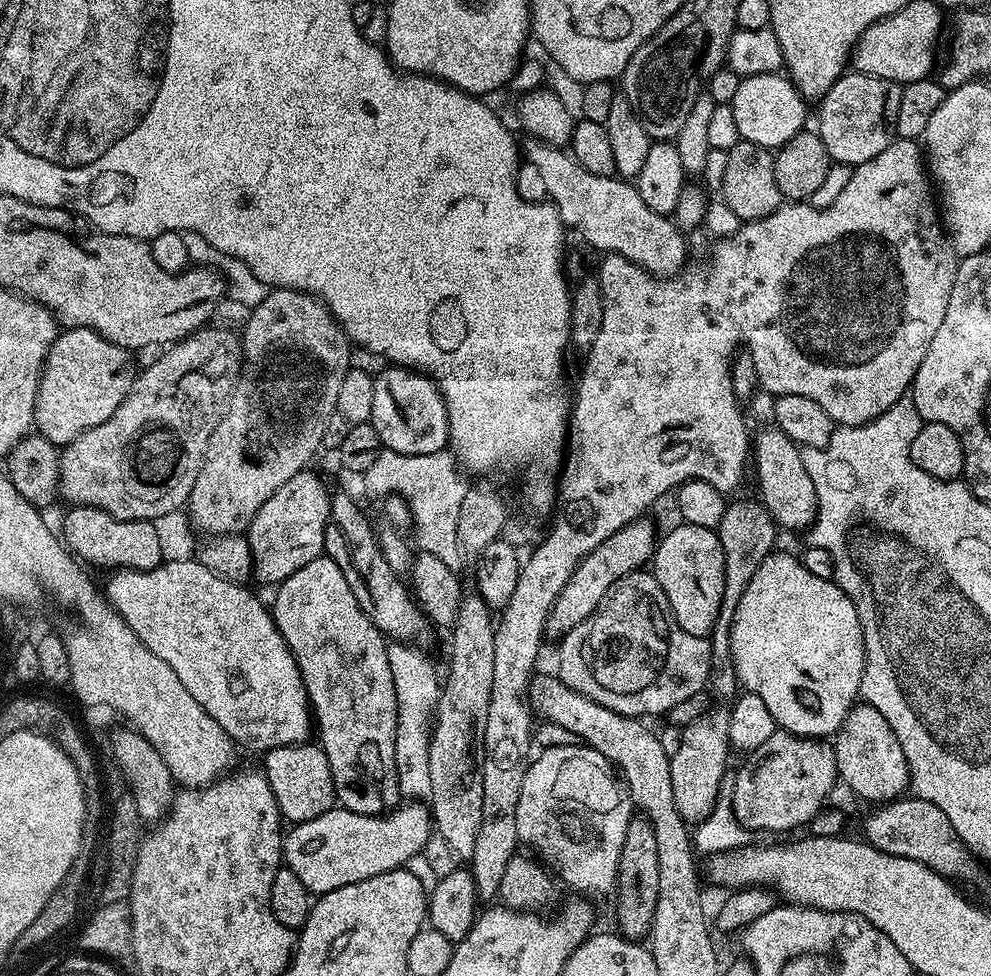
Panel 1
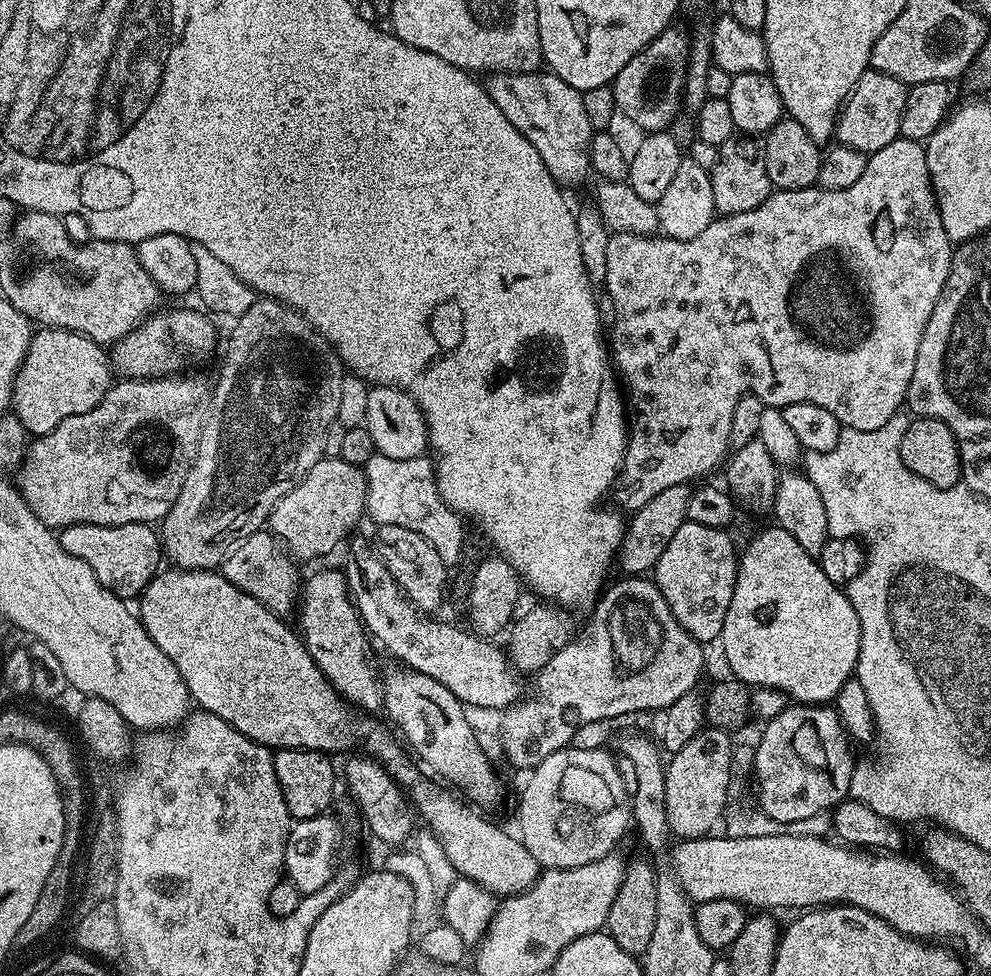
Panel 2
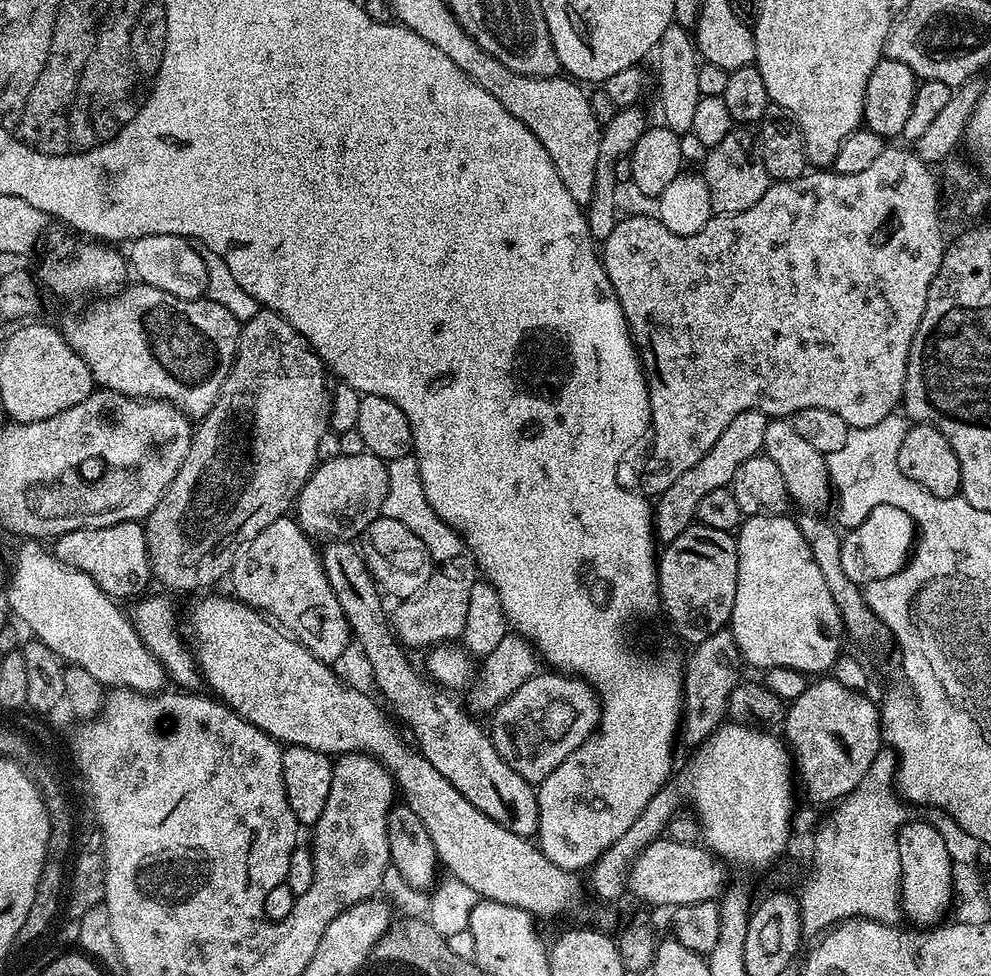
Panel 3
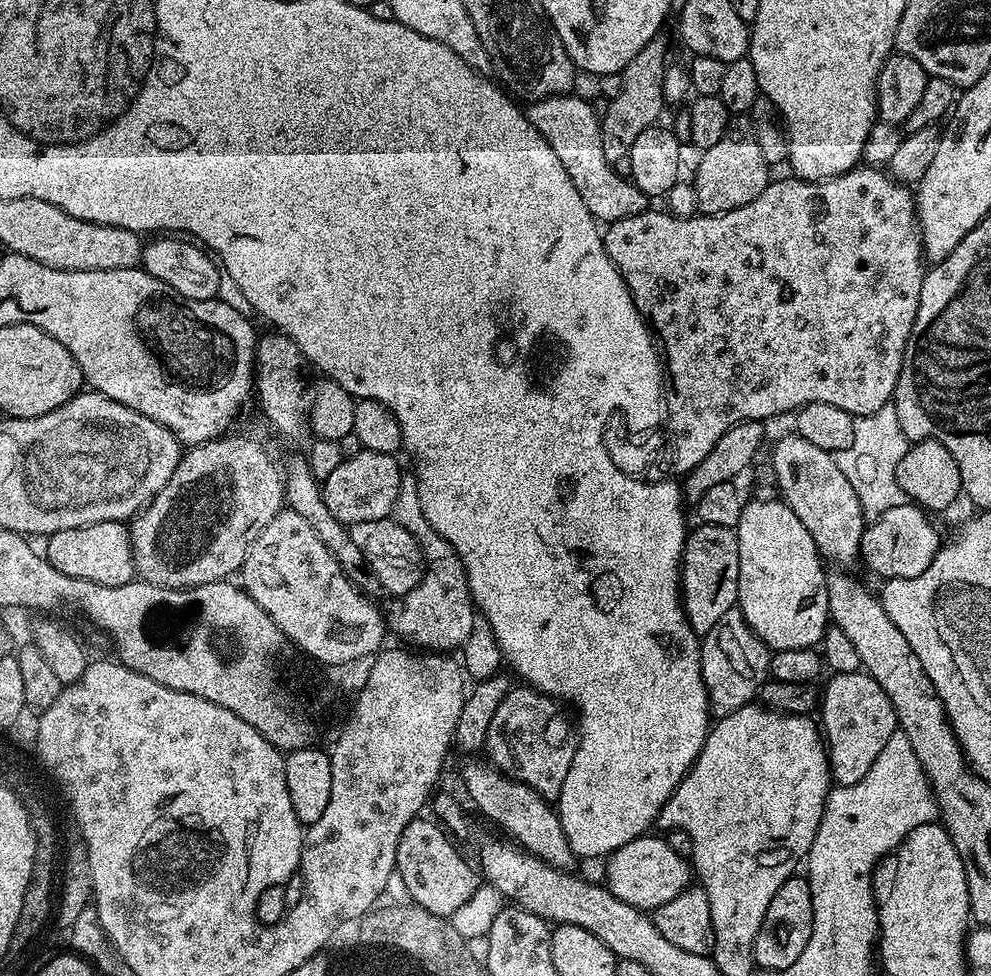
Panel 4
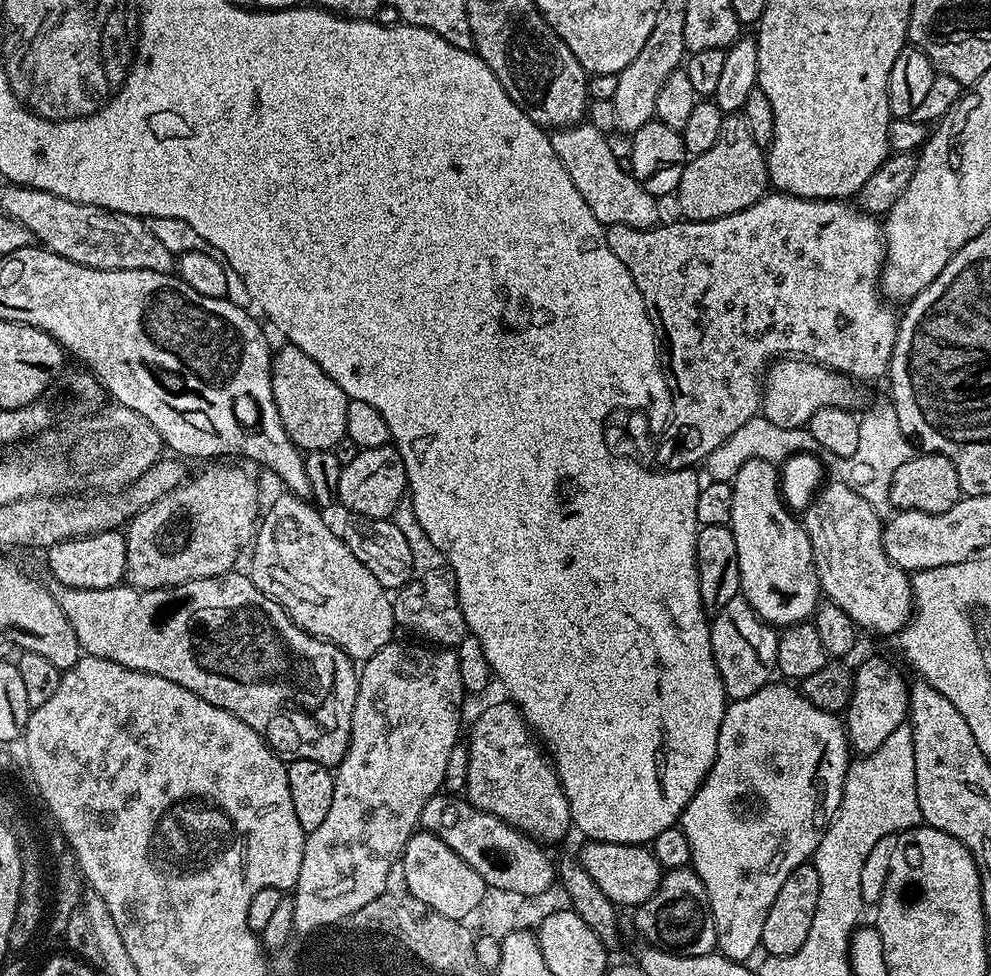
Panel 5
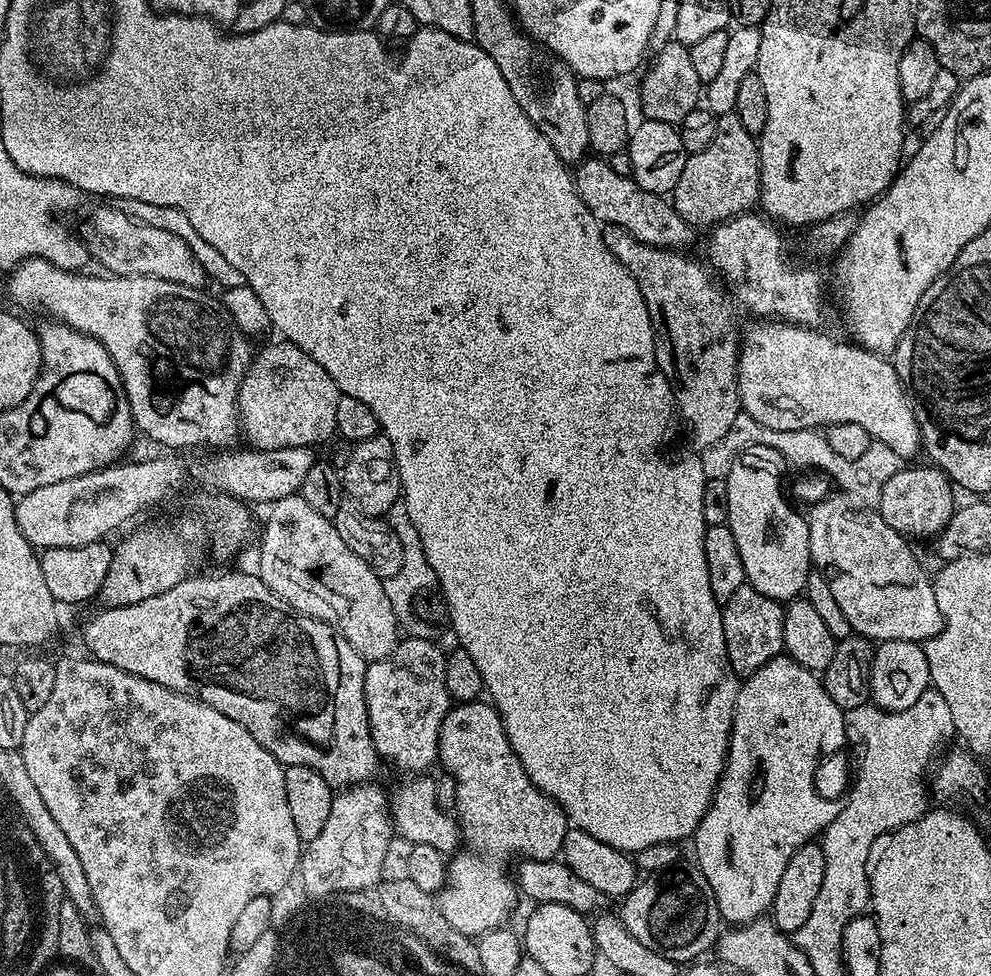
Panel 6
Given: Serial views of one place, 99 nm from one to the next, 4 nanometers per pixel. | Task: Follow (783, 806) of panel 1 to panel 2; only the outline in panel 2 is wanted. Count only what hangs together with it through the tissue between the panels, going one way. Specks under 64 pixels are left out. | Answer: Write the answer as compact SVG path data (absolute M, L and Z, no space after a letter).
M786 706L782 710L782 714L778 714L770 721L763 725L764 733L760 736L760 741L756 744L756 757L752 760L752 768L756 771L756 796L760 799L758 804L759 811L766 813L770 818L774 818L778 822L782 822L785 826L792 824L800 824L803 820L808 820L811 816L816 816L819 812L827 813L836 807L841 800L848 796L850 786L854 783L852 776L852 752L848 749L850 745L850 737L844 731L840 716L836 713L835 707L832 706Z

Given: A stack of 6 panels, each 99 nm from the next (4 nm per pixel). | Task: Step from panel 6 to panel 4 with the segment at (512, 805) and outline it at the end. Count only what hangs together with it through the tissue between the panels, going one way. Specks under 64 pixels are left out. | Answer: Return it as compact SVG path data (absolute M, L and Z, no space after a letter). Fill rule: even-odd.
M527 686L509 687L490 722L486 743L487 759L502 774L514 774L519 784L530 786L539 796L552 802L566 782L566 770L574 758L577 737L574 724L564 717L553 697ZM557 704L557 705L556 705Z

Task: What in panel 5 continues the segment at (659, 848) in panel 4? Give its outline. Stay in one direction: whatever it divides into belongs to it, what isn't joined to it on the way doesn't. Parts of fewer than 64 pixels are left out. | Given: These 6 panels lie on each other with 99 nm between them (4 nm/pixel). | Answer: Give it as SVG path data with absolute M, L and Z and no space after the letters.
M588 840L585 848L578 853L580 864L594 878L598 890L610 898L610 902L621 909L635 910L646 898L658 890L662 869L654 858L651 847L642 844L615 844L601 840Z

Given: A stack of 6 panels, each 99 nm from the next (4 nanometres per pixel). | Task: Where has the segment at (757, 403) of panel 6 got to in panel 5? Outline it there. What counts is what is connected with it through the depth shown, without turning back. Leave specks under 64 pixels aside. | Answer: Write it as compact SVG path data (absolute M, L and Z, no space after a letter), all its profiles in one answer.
M780 358L769 367L762 381L762 415L780 427L803 428L815 412L830 406L838 408L855 409L856 399L860 392L856 388L852 377L844 375L842 372L835 372L832 368L823 368L821 364L815 364L813 360L803 358Z

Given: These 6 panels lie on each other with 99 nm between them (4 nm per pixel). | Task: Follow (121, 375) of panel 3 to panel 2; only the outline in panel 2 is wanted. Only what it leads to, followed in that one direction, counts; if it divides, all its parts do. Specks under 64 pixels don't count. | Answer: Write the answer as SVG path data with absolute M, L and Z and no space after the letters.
M166 308L147 316L134 331L111 345L110 363L121 377L151 380L153 376L180 374L191 369L191 364L211 358L216 348L213 317L192 308Z

